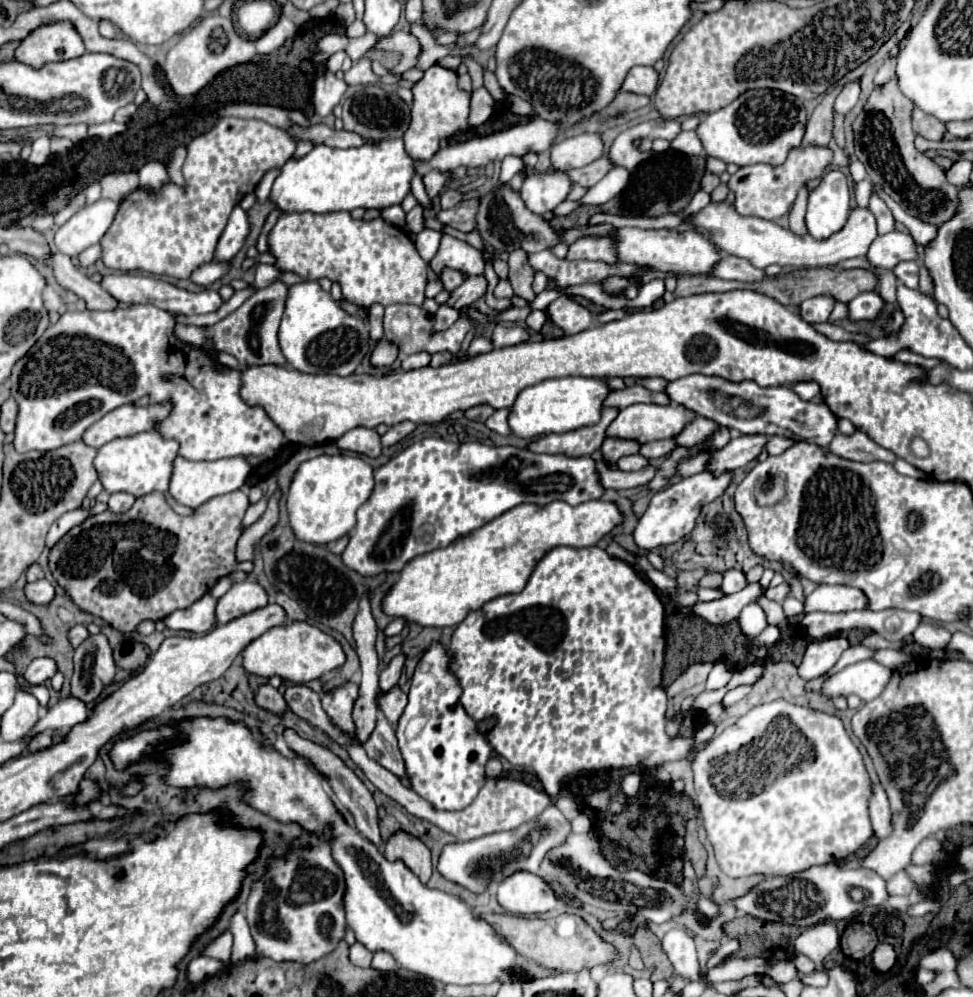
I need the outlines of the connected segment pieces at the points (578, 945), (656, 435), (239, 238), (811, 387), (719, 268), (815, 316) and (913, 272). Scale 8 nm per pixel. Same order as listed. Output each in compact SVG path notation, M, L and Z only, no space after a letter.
M483 915L523 957L541 963L547 969L581 971L605 965L619 957L615 945L603 941L589 923L579 915L557 915L553 919L539 917L515 917L515 915Z
M633 403L619 409L617 417L607 427L607 437L633 439L641 445L657 439L673 439L691 419L693 413L683 405Z
M237 205L227 221L227 227L219 239L219 245L215 249L215 261L229 261L233 255L237 255L249 235L249 217L247 213Z
M795 383L793 391L805 401L815 401L819 397L819 385L817 383Z
M721 255L721 261L717 261L713 265L713 269L707 273L711 277L719 277L719 279L735 279L735 281L755 281L755 279L763 279L763 271L753 267L747 259L743 257L735 257L735 255Z
M815 297L815 299L807 299L799 305L799 313L801 319L815 325L815 323L825 323L833 311L835 301L831 297Z
M903 261L903 263L899 263L899 265L893 269L893 273L895 273L895 277L897 277L903 285L907 285L907 287L911 287L911 289L917 289L917 285L919 285L919 267L917 267L915 261Z

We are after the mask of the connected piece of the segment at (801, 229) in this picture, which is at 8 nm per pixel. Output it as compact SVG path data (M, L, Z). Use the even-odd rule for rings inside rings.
M803 185L797 193L797 199L789 211L789 229L797 235L805 235L807 233L807 225L805 225L805 209L807 209L807 197L809 197L809 187Z

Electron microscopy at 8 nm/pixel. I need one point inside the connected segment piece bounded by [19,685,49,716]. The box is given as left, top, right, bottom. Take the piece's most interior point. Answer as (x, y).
(41, 693)

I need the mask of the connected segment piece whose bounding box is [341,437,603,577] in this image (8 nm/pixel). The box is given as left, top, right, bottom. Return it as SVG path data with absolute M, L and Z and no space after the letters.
M425 437L403 449L397 457L389 459L375 471L375 489L367 503L363 503L357 511L357 525L349 535L349 543L341 553L341 559L345 567L357 571L363 577L399 573L411 559L447 547L457 537L483 527L515 505L535 503L543 507L555 499L579 505L589 499L599 499L601 495L603 487L599 487L595 461L591 457L537 455L517 447L489 447L477 441L451 443L441 437Z

